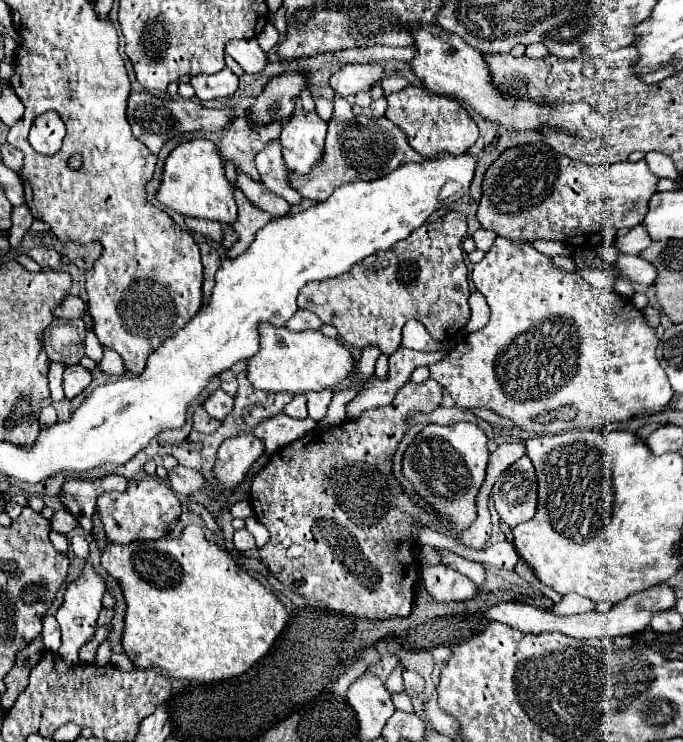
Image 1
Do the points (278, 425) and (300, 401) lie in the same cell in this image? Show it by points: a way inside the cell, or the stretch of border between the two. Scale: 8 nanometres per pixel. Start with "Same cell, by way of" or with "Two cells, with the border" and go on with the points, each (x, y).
Two cells, with the border (282, 413), (286, 414), (287, 416), (291, 416), (291, 418), (305, 419), (308, 417)

